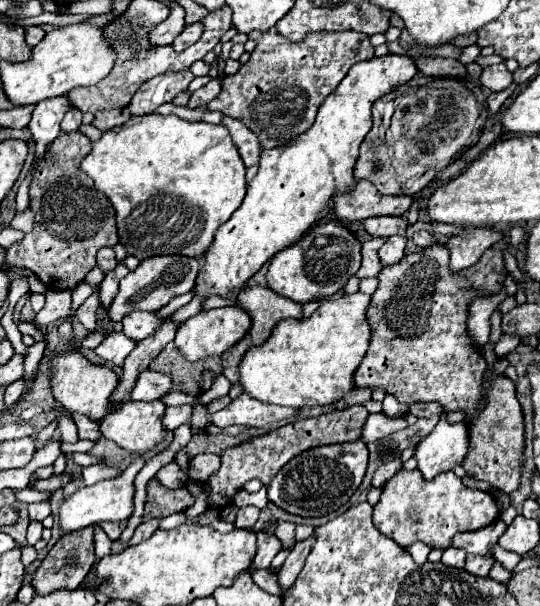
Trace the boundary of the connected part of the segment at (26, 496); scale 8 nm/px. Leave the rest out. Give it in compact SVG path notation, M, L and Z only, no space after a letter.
M32 488L18 490L16 496L18 496L20 502L26 502L26 504L30 504L30 502L50 502L50 498L52 498L50 492L36 492L36 490L32 490Z

